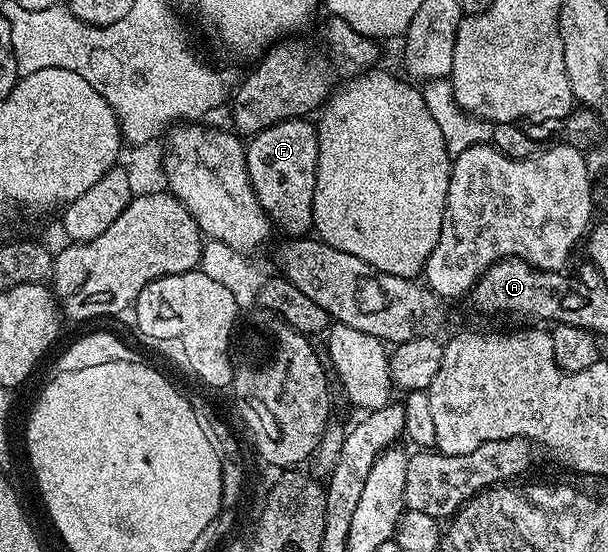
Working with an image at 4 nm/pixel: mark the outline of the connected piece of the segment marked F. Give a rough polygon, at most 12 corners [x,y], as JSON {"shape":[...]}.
{"shape":[[291,117],[246,145],[254,195],[288,239],[313,228],[320,140]]}

